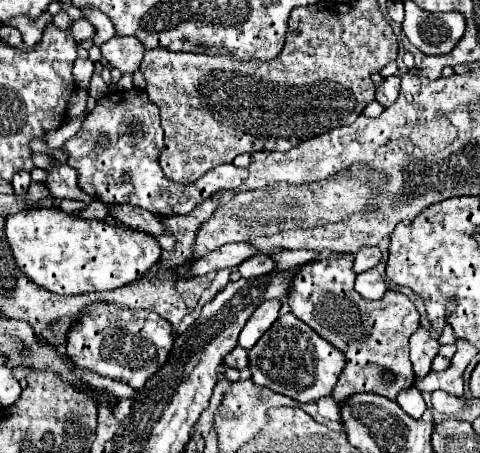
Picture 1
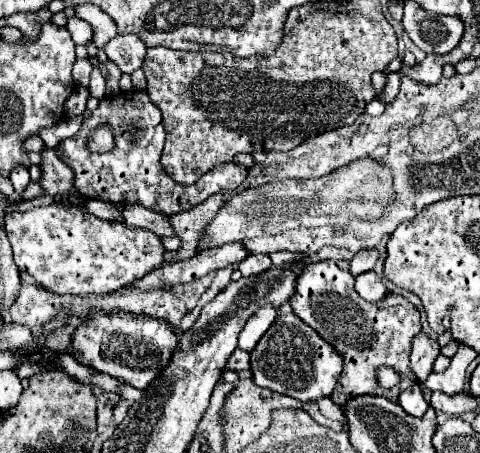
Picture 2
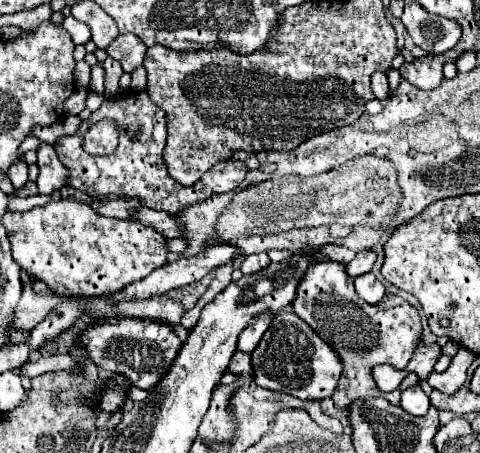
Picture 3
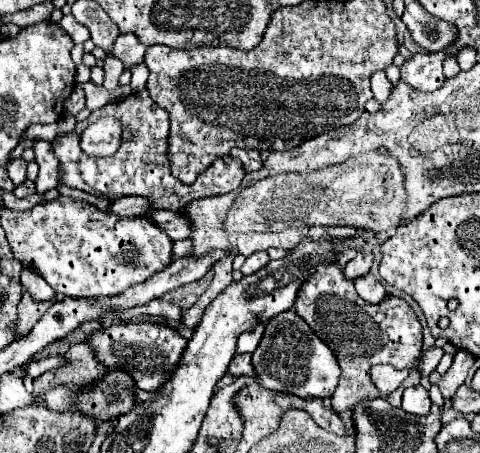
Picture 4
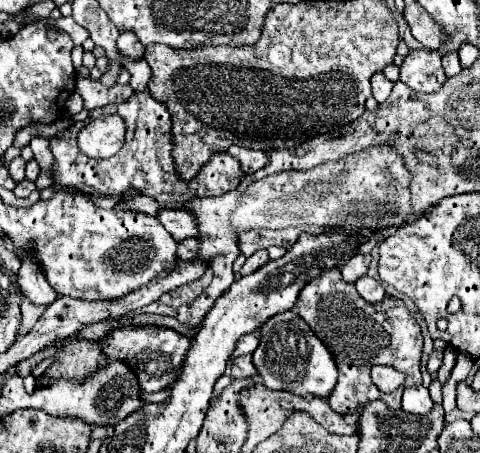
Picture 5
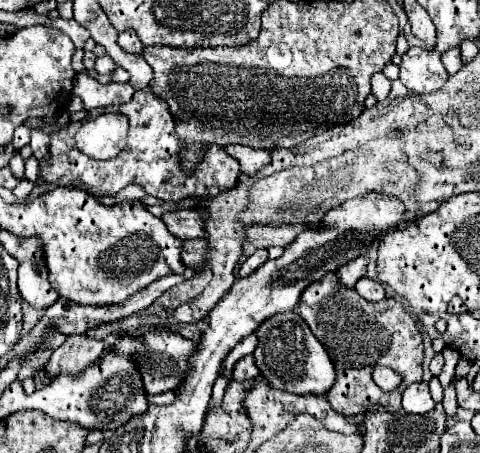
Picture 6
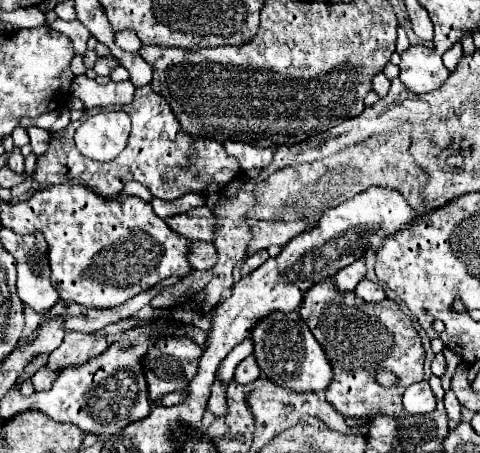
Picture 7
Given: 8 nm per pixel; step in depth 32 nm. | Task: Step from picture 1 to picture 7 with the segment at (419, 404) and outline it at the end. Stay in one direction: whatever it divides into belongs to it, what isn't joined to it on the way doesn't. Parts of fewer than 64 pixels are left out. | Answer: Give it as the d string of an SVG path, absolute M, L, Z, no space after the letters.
M426 380L412 384L404 392L404 408L408 414L428 414L436 408L436 398Z

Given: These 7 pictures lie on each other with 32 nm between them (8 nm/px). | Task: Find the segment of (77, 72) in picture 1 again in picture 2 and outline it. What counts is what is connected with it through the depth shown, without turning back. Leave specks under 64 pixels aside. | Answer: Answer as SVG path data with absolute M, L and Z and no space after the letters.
M76 60L74 64L74 80L78 86L88 86L90 80L90 72L92 72L92 64L88 60Z

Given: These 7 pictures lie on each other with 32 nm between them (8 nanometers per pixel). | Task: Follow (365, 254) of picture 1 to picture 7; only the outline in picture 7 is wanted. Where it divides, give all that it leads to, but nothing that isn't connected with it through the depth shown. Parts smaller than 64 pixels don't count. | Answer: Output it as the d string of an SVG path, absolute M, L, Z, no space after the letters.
M356 260L354 264L342 268L338 274L336 274L336 282L334 282L334 288L338 288L338 292L354 292L356 284L366 276L366 266L364 266L364 260Z

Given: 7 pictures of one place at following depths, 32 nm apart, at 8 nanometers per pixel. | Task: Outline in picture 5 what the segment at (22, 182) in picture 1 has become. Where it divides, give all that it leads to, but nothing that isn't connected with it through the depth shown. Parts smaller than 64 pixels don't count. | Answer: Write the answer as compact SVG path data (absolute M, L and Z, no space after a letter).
M16 156L16 158L10 162L8 170L10 170L10 176L12 176L16 182L22 182L22 180L24 180L24 166L26 166L26 162L24 162L22 156Z

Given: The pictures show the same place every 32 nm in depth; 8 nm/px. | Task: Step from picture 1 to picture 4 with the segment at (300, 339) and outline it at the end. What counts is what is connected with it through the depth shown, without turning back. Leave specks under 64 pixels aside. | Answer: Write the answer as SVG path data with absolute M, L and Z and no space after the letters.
M286 310L280 316L268 320L264 336L252 354L252 362L256 370L268 368L268 374L258 374L260 384L264 388L296 394L300 398L332 396L340 376L340 366L332 350L312 332L312 328L294 310Z

